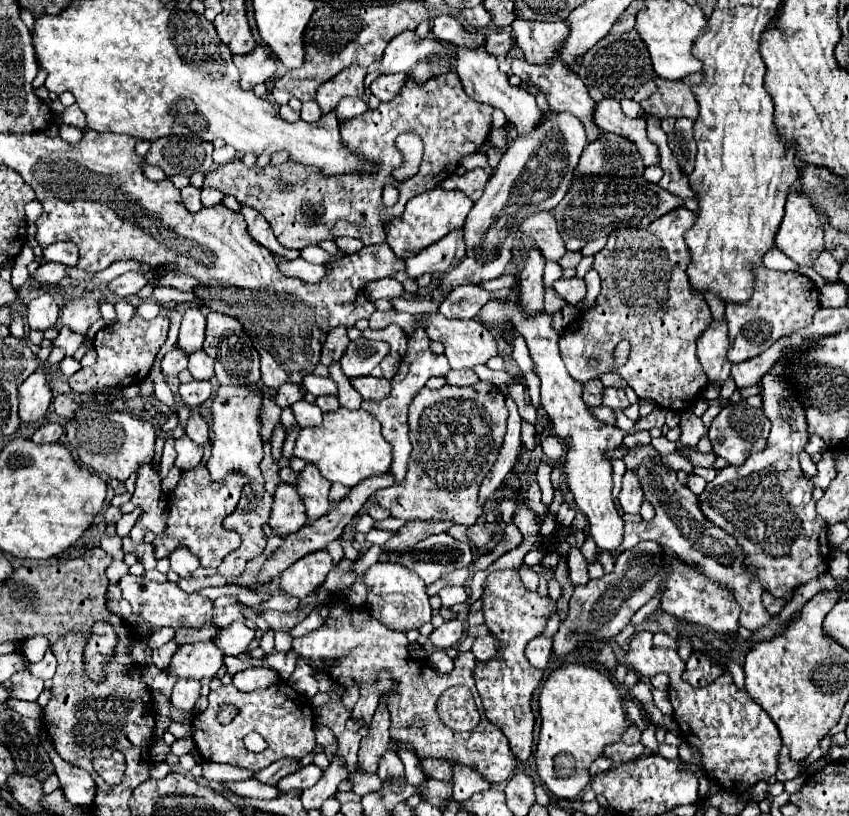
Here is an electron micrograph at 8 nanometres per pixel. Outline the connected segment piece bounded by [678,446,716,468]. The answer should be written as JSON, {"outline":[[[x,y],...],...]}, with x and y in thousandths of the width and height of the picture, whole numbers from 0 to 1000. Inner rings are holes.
{"outline":[[[801,547],[799,556],[808,556],[808,561],[813,561],[817,574],[839,574],[841,561],[843,561],[841,556],[827,556],[820,549],[808,549],[808,547]]]}

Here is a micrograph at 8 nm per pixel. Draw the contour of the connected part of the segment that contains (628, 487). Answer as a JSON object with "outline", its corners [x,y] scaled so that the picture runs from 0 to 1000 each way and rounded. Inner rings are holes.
{"outline":[[[737,576],[735,586],[733,586],[733,603],[730,603],[728,613],[730,613],[730,620],[733,620],[735,627],[742,627],[742,630],[751,630],[754,627],[754,618],[759,613],[759,603],[756,603],[754,588],[749,586],[747,576]]]}

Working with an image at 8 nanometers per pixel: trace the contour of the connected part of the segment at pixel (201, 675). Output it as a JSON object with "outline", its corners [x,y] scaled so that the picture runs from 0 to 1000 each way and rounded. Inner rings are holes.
{"outline":[[[250,784],[219,789],[210,794],[198,821],[205,824],[210,831],[231,831],[245,836],[261,819],[264,806],[266,801]]]}

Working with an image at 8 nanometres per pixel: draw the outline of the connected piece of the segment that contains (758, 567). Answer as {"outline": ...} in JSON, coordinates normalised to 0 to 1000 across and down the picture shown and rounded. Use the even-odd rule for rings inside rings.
{"outline":[[[935,434],[921,439],[916,449],[898,463],[900,505],[909,517],[905,549],[886,556],[874,571],[857,571],[843,581],[832,600],[822,608],[829,632],[857,654],[867,657],[879,676],[881,696],[895,708],[902,725],[919,733],[935,718],[963,708],[975,699],[978,669],[973,662],[975,642],[963,632],[956,613],[959,593],[947,583],[940,569],[940,556],[952,542],[952,520],[945,493],[919,458],[923,444]]]}

